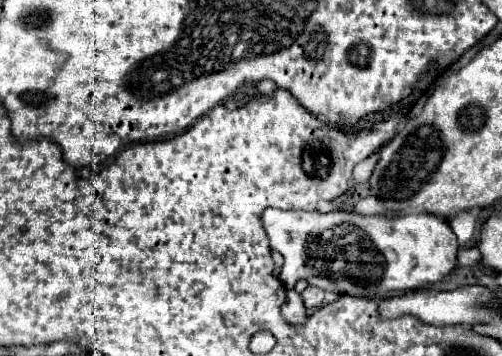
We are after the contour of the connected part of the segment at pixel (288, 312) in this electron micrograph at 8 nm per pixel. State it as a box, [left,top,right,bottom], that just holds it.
[281,289,307,325]

